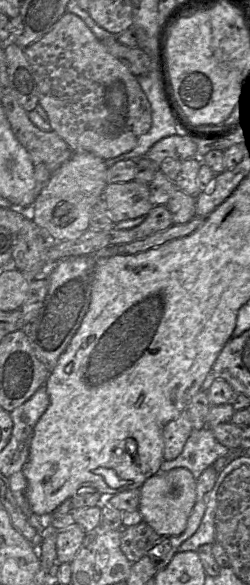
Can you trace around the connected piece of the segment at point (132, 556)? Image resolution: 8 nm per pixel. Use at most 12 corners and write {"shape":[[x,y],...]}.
{"shape":[[140,522],[119,530],[120,549],[134,563],[159,537]]}

